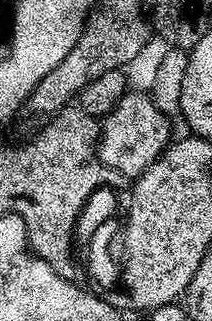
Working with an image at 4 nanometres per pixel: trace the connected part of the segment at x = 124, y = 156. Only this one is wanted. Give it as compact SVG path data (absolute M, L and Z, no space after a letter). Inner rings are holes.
M129 90L117 107L108 112L101 122L97 151L99 161L113 169L120 177L137 178L170 143L170 119L155 104L150 93Z

